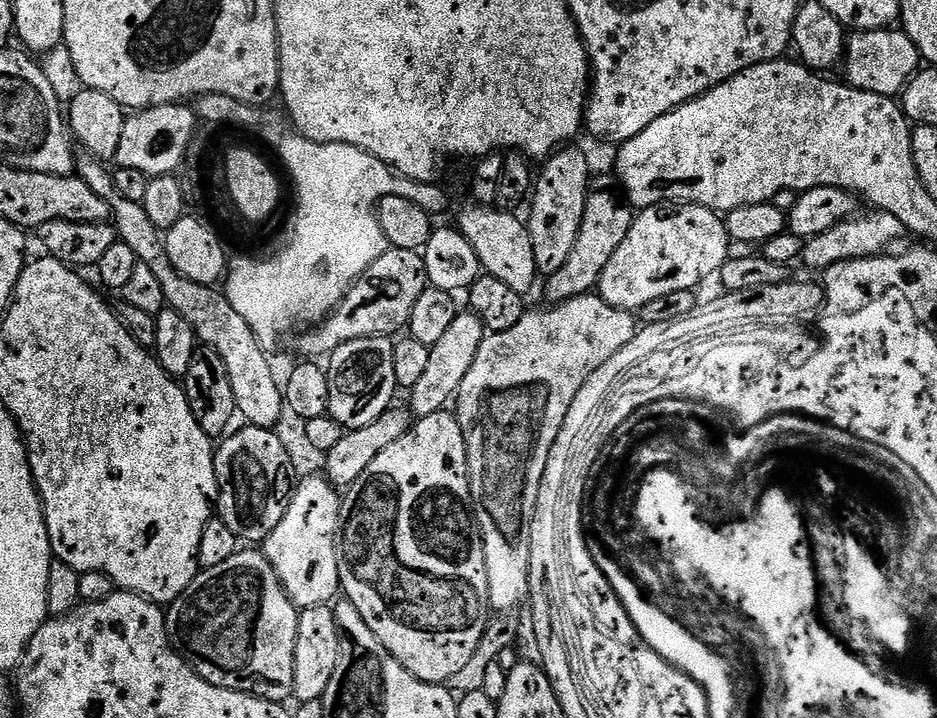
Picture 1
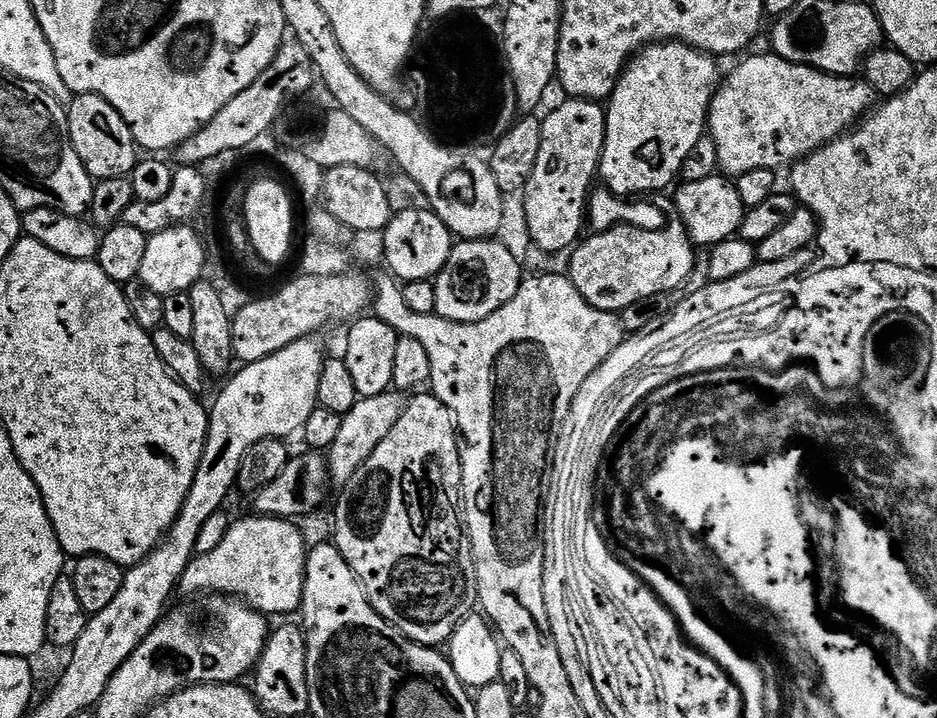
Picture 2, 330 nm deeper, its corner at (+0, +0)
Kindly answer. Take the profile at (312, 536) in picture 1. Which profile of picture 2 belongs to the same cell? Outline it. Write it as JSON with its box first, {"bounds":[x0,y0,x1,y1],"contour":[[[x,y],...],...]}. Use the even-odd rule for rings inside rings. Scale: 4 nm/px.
{"bounds":[178,514,309,617],"contour":[[[249,514],[245,520],[229,523],[226,538],[214,554],[194,558],[182,574],[178,588],[184,592],[204,592],[200,594],[219,594],[235,598],[265,617],[284,616],[287,612],[301,611],[304,602],[304,568],[308,564],[309,545],[304,545],[304,536],[295,528],[292,520],[278,517]]]}

